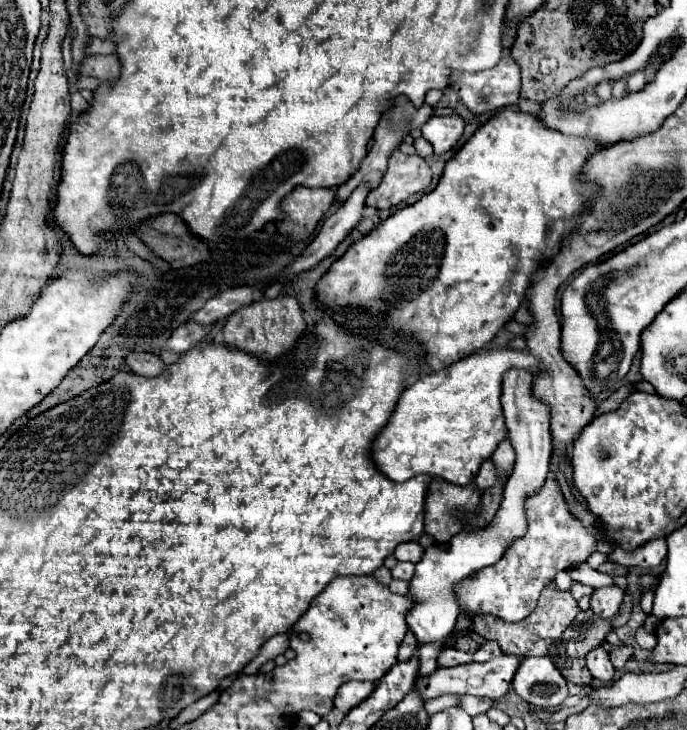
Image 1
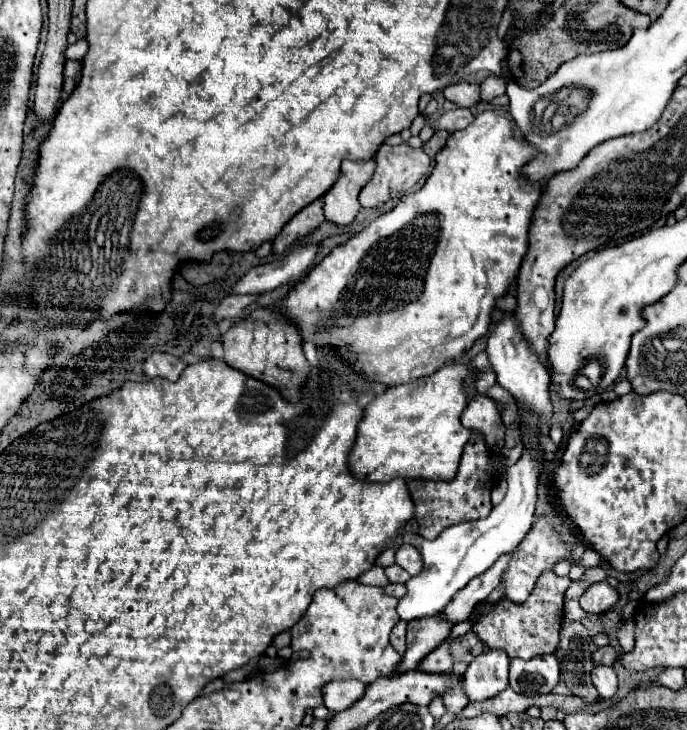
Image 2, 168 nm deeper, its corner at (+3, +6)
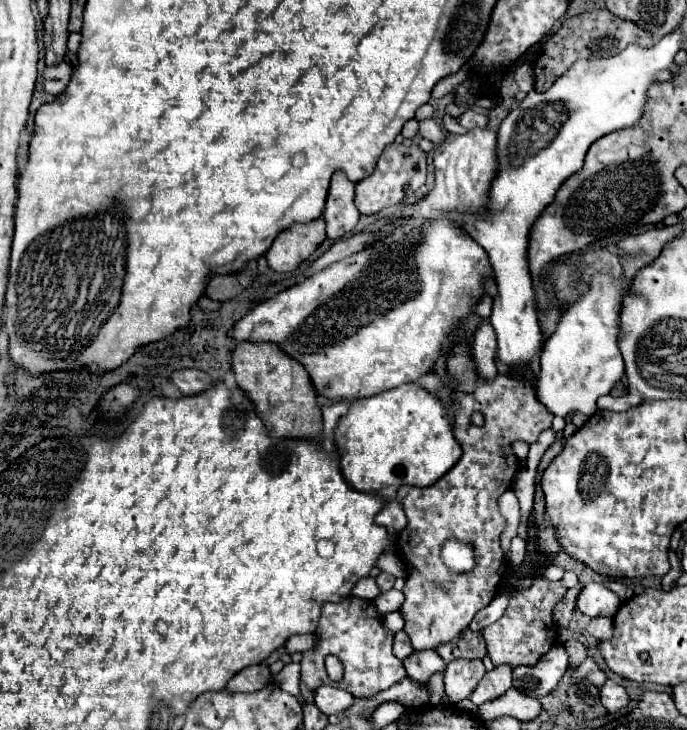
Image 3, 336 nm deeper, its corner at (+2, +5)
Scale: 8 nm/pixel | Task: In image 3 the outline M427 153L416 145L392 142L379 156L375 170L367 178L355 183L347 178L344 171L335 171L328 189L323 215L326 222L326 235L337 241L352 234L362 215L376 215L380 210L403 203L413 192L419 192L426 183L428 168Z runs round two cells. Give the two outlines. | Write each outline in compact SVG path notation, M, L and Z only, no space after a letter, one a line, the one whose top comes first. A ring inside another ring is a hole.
M392 142L379 156L375 170L367 178L356 183L355 207L361 215L376 215L380 210L403 203L413 192L419 192L426 183L428 168L427 153L416 145L404 145Z
M335 171L328 189L323 215L326 235L337 241L352 234L360 217L355 207L356 183L347 178L344 171Z

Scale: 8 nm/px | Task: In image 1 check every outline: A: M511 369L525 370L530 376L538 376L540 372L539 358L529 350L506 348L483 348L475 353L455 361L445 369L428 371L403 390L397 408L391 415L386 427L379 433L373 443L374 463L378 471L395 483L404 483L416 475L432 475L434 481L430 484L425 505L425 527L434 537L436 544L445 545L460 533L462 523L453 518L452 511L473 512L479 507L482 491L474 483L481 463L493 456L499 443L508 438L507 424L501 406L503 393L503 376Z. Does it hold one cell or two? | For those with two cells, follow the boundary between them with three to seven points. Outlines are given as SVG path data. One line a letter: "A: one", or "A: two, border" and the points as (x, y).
A: two, border (435, 479), (439, 477), (459, 485), (473, 482)

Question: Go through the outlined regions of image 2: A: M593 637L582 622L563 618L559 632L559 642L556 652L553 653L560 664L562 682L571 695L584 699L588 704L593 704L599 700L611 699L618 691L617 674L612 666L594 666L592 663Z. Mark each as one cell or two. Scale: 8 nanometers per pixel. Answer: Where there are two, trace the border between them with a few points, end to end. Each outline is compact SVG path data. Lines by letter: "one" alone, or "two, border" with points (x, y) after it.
A: two, border (595, 666), (590, 671), (590, 677), (599, 699)

